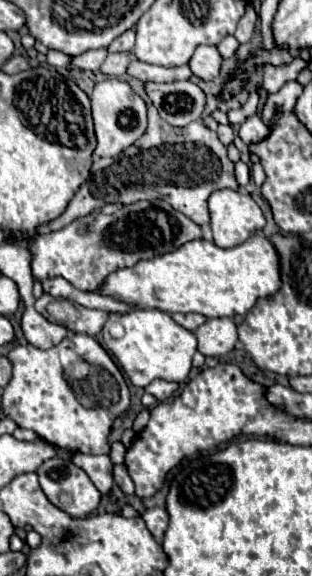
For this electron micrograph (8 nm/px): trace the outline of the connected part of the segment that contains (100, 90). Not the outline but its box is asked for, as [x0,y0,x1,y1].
[92,78,146,156]

